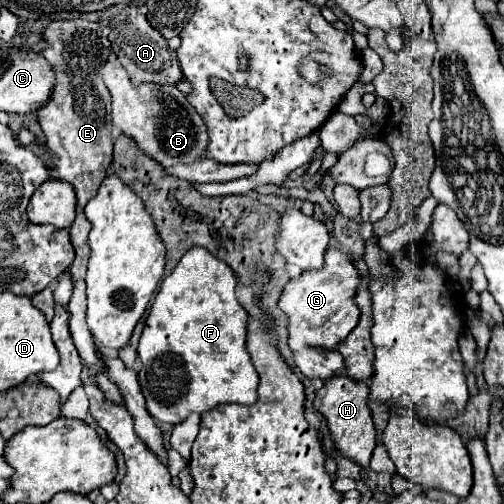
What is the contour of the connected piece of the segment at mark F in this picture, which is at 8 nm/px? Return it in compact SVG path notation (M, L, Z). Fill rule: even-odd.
M202 246L188 248L172 274L164 278L150 308L138 346L138 356L142 362L138 376L146 398L146 408L158 422L178 424L190 412L202 414L216 404L252 404L256 400L258 372L254 370L254 364L246 350L248 312L236 300L234 286L236 278L232 268L228 268L226 262L212 256Z

